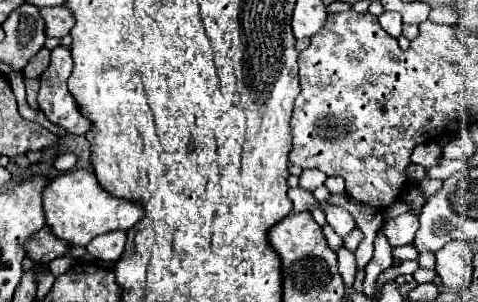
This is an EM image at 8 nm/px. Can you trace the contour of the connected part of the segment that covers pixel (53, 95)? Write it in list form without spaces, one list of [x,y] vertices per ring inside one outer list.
[[[55,47],[51,51],[51,63],[41,75],[41,89],[39,89],[39,109],[59,127],[65,127],[69,133],[87,135],[93,127],[85,115],[81,115],[75,99],[69,95],[67,79],[71,75],[71,49],[69,47]]]

